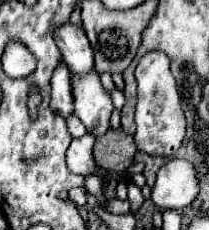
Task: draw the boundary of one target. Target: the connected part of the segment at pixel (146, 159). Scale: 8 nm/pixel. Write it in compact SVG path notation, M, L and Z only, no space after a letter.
M136 152L136 158L134 158L134 160L144 164L142 174L146 176L146 184L148 184L148 186L152 186L152 182L156 182L156 172L158 172L158 168L166 162L166 158L152 158L152 156L144 154L144 152Z

